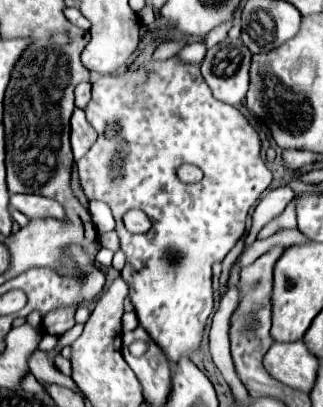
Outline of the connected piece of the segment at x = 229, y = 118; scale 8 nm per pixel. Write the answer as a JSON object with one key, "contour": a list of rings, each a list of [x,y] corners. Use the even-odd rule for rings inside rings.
{"contour":[[[168,37],[148,43],[124,73],[104,75],[92,83],[92,99],[84,113],[98,137],[88,153],[76,161],[76,167],[86,199],[106,201],[112,209],[116,233],[126,255],[122,279],[130,287],[130,301],[140,325],[164,349],[170,363],[178,363],[180,357],[188,357],[190,351],[200,345],[206,319],[212,313],[212,263],[222,261],[244,235],[248,209],[270,185],[272,173],[260,157],[262,141],[258,131],[236,107],[212,97],[200,73],[200,65],[182,63],[178,57],[166,61],[152,59],[156,47],[166,41]],[[112,125],[118,125],[118,135],[108,139],[104,133]],[[182,163],[198,165],[204,173],[202,181],[190,185],[182,183],[176,175],[176,167]],[[130,209],[140,209],[148,215],[152,223],[148,233],[132,235],[126,231],[122,217]]]}

